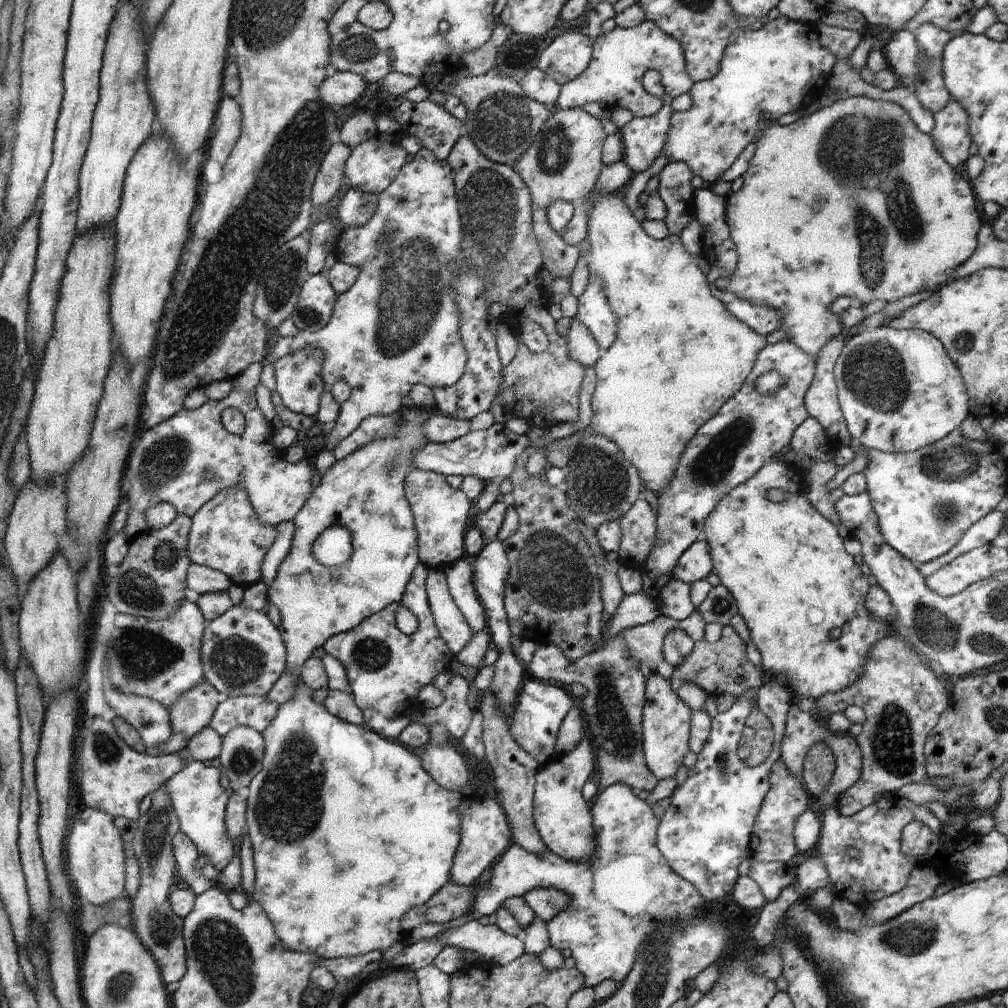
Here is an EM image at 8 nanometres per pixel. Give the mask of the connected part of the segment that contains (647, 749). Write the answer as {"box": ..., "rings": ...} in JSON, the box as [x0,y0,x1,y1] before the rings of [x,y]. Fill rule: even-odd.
{"box":[642,672,691,780],"rings":[[[650,672],[645,677],[645,703],[642,709],[643,751],[645,763],[656,775],[664,780],[672,778],[683,764],[684,755],[690,751],[689,734],[691,708],[675,693],[671,680],[660,673]]]}

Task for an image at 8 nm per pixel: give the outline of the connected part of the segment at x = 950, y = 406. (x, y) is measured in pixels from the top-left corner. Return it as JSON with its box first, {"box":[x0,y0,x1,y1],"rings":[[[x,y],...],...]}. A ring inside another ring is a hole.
{"box":[833,324,969,453],"rings":[[[885,324],[854,335],[842,347],[833,375],[839,405],[854,446],[862,445],[885,453],[911,453],[948,436],[969,414],[969,396],[957,364],[948,356],[942,341],[925,330],[898,331]],[[904,370],[922,382],[908,382]]]}

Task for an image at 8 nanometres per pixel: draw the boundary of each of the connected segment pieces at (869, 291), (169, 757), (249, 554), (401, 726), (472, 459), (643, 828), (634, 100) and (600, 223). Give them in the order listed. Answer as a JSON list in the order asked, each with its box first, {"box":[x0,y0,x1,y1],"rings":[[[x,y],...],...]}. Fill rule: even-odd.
[{"box":[715,97,982,360],"rings":[[[848,97],[826,107],[822,107],[818,109],[815,113],[806,115],[804,117],[800,117],[795,122],[782,126],[776,121],[769,122],[763,127],[763,130],[760,132],[759,136],[755,140],[756,150],[752,160],[750,161],[750,165],[746,172],[741,176],[743,180],[742,188],[734,194],[728,194],[726,202],[726,212],[725,219],[726,224],[729,226],[729,231],[731,234],[731,239],[734,241],[736,245],[736,252],[738,254],[738,262],[736,268],[734,268],[733,273],[730,276],[719,278],[715,283],[716,286],[725,293],[732,293],[734,296],[740,298],[740,300],[748,301],[751,305],[760,305],[763,307],[770,307],[771,309],[775,309],[779,312],[779,317],[781,318],[781,322],[779,324],[779,328],[782,333],[786,334],[787,338],[792,341],[796,346],[799,346],[804,352],[807,352],[814,360],[816,355],[820,352],[820,349],[823,346],[826,346],[829,341],[833,337],[837,337],[842,329],[842,320],[838,316],[838,313],[832,312],[831,304],[840,297],[850,297],[853,299],[857,299],[861,305],[865,306],[872,300],[886,300],[888,303],[895,303],[899,301],[901,298],[909,297],[915,295],[916,293],[922,291],[928,291],[933,293],[938,289],[942,288],[944,285],[951,283],[953,280],[950,279],[955,274],[955,270],[959,268],[959,266],[966,262],[971,256],[972,253],[976,250],[978,246],[978,233],[982,224],[982,216],[978,212],[978,208],[976,208],[976,196],[973,191],[972,182],[970,182],[966,177],[962,175],[961,172],[957,172],[953,166],[950,166],[940,153],[935,149],[933,145],[933,140],[929,134],[924,134],[915,124],[912,122],[912,118],[906,110],[904,110],[901,106],[897,104],[888,102],[888,101],[875,101],[866,97]],[[864,216],[868,216],[870,218],[870,226],[872,226],[872,230],[874,230],[874,242],[872,242],[872,236],[870,236],[870,242],[868,240],[864,240]]]},{"box":[75,718,185,821],"rings":[[[93,718],[90,727],[82,728],[82,752],[76,756],[75,772],[78,773],[82,800],[86,807],[104,810],[112,818],[126,817],[137,821],[140,818],[139,804],[147,794],[160,788],[165,782],[181,771],[185,760],[176,753],[160,755],[137,753],[117,733],[111,720]]]},{"box":[188,485,276,588],"rings":[[[232,485],[221,490],[193,514],[188,535],[188,558],[192,563],[223,572],[232,583],[246,588],[263,577],[263,560],[276,537],[275,527],[263,525],[258,520],[249,494],[240,485]]]},{"box":[323,562,455,740],"rings":[[[419,562],[398,602],[393,602],[380,612],[364,619],[356,628],[329,638],[323,646],[327,654],[337,658],[345,668],[350,693],[356,706],[362,711],[365,726],[387,739],[398,740],[400,733],[410,724],[407,715],[412,712],[412,702],[419,698],[420,690],[432,685],[440,673],[448,671],[450,662],[455,658],[446,641],[440,636],[430,610],[425,587],[429,569],[424,563]],[[400,606],[406,606],[418,617],[418,629],[411,635],[405,635],[396,627],[395,614]]]},{"box":[413,423,532,481],"rings":[[[493,423],[483,431],[470,431],[468,434],[447,443],[428,442],[415,453],[413,465],[416,469],[434,471],[444,476],[449,474],[472,475],[489,481],[503,480],[510,476],[513,466],[520,456],[525,456],[532,444],[526,434],[517,435],[511,432],[504,423]]]},{"box":[445,783,707,988],"rings":[[[616,783],[602,790],[590,803],[590,812],[595,830],[595,849],[593,855],[581,861],[571,861],[546,849],[542,854],[532,854],[518,843],[510,846],[496,860],[490,870],[492,876],[487,883],[475,885],[473,899],[469,909],[458,918],[445,923],[446,927],[461,927],[481,916],[489,916],[498,910],[501,904],[510,897],[521,897],[532,889],[556,889],[569,896],[568,904],[554,918],[547,922],[549,944],[558,950],[568,948],[576,961],[575,968],[584,975],[586,986],[594,988],[606,979],[621,983],[632,970],[639,950],[655,936],[657,930],[682,929],[698,914],[704,912],[707,900],[696,890],[696,887],[684,880],[667,863],[657,847],[657,826],[659,820],[652,812],[651,805],[634,795],[625,784]]]},{"box":[557,20,694,117],"rings":[[[648,20],[629,29],[616,26],[612,30],[602,31],[593,40],[593,53],[586,70],[578,78],[561,86],[557,108],[569,109],[588,102],[604,102],[611,111],[626,108],[633,116],[648,117],[654,108],[642,84],[643,74],[648,69],[660,73],[666,94],[672,98],[686,94],[694,84],[686,72],[680,43],[662,32],[655,22]]]},{"box":[587,189,767,492],"rings":[[[594,189],[589,194],[591,209],[587,222],[587,238],[590,241],[590,254],[587,256],[590,277],[596,275],[604,285],[608,304],[617,316],[617,339],[612,346],[597,360],[593,366],[597,374],[596,390],[591,399],[594,415],[590,422],[590,432],[601,434],[612,441],[624,453],[624,456],[636,467],[644,488],[659,492],[675,476],[677,462],[686,448],[687,442],[698,432],[698,429],[709,421],[729,398],[736,394],[744,384],[746,377],[754,368],[758,353],[767,345],[765,336],[754,332],[741,320],[738,320],[712,293],[707,281],[706,269],[701,260],[684,250],[680,236],[668,235],[665,239],[652,238],[641,225],[631,210],[622,201],[620,192],[607,193]]]}]

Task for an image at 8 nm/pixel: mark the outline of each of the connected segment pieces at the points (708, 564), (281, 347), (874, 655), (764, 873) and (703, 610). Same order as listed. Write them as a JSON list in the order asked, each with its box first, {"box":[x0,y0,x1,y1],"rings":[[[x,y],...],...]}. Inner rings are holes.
[{"box":[671,540,712,585],"rings":[[[698,540],[680,555],[671,576],[691,585],[693,582],[705,579],[712,572],[712,557],[708,543]]]},{"box":[269,147,467,448],"rings":[[[422,147],[415,155],[411,162],[406,163],[398,173],[398,176],[390,183],[390,186],[386,187],[379,196],[377,202],[377,209],[372,215],[370,220],[367,220],[362,226],[346,228],[341,232],[339,236],[337,246],[334,250],[334,255],[341,263],[348,263],[355,267],[360,267],[360,274],[356,277],[355,283],[343,293],[340,293],[336,297],[334,303],[333,315],[330,322],[326,324],[324,328],[314,331],[298,331],[293,337],[281,337],[278,336],[274,350],[272,350],[273,356],[269,359],[272,360],[282,358],[284,355],[295,353],[296,351],[318,350],[323,360],[321,376],[326,379],[326,382],[336,382],[344,380],[350,385],[351,395],[350,398],[343,403],[340,403],[340,412],[338,418],[335,420],[336,426],[330,432],[328,436],[328,444],[325,448],[334,448],[343,438],[350,436],[354,432],[360,423],[371,416],[376,415],[394,415],[399,414],[403,406],[403,396],[409,394],[409,390],[412,385],[425,384],[432,387],[449,387],[455,385],[465,371],[467,354],[462,344],[459,328],[460,311],[457,309],[455,299],[451,295],[451,280],[457,273],[457,264],[459,258],[462,256],[461,244],[463,242],[463,230],[462,221],[460,218],[460,211],[458,206],[458,199],[456,198],[454,177],[452,167],[448,164],[447,160],[440,160],[433,152],[430,152],[426,147]],[[386,223],[394,223],[395,228],[390,235],[385,234]],[[388,237],[389,240],[384,243],[383,240]]]},{"box":[816,636,949,817],"rings":[[[890,636],[878,640],[867,652],[861,675],[842,690],[826,693],[817,698],[816,711],[822,720],[826,720],[836,711],[844,712],[849,706],[859,706],[867,716],[863,722],[863,732],[855,739],[862,751],[863,765],[861,777],[839,797],[837,811],[845,817],[860,812],[865,806],[879,801],[884,792],[894,793],[904,785],[924,783],[928,778],[925,771],[924,745],[928,734],[938,724],[941,714],[949,701],[948,684],[945,676],[940,676],[914,654],[906,641]]]},{"box":[748,859,796,901],"rings":[[[751,859],[748,877],[752,878],[760,887],[766,900],[773,901],[780,896],[780,892],[791,884],[796,886],[795,869],[790,869],[785,863],[774,861],[763,863]]]},{"box":[697,584,739,626],"rings":[[[722,584],[712,587],[697,611],[705,623],[718,623],[722,626],[730,624],[732,618],[739,614],[736,599]]]}]

